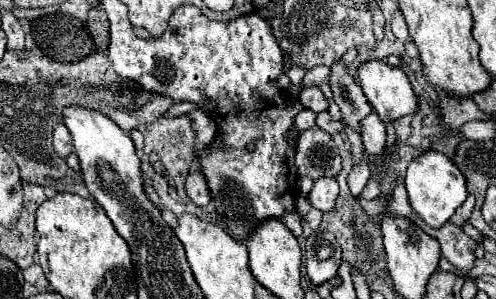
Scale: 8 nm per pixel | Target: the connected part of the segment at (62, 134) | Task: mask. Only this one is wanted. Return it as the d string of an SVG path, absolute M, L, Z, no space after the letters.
M59 122L59 124L55 126L55 132L53 132L53 148L55 148L55 152L57 152L63 160L67 160L67 156L73 152L71 134L69 134L69 130L67 130L67 126L65 126L63 122Z

